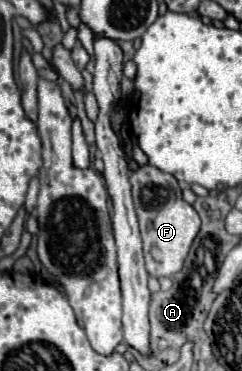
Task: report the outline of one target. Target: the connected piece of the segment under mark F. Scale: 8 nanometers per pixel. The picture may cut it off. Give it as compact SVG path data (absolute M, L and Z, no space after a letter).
M150 164L136 168L130 174L130 184L132 184L138 222L140 222L148 274L154 278L162 278L180 272L186 254L190 250L190 244L200 230L200 218L196 210L182 200L182 192L176 178Z

